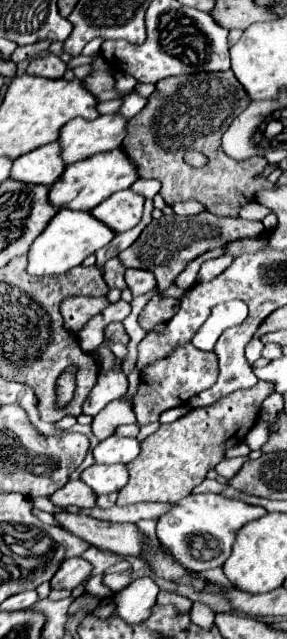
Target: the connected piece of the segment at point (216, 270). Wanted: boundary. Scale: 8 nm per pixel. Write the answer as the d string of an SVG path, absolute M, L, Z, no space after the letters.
M230 254L222 256L222 258L216 258L216 260L204 262L200 272L198 272L198 282L208 282L208 280L216 278L218 274L222 274L230 266L230 262L234 262L234 256L230 256Z

